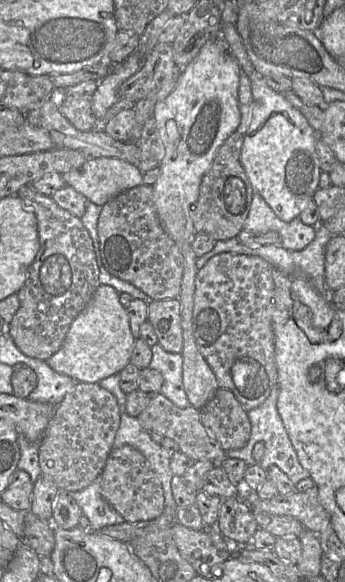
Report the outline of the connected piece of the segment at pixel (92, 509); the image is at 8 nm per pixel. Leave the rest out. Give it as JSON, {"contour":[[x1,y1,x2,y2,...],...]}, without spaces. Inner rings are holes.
{"contour":[[99,477,80,491,68,492,80,506,83,515,90,521,91,530,125,522,124,518,103,498]]}

